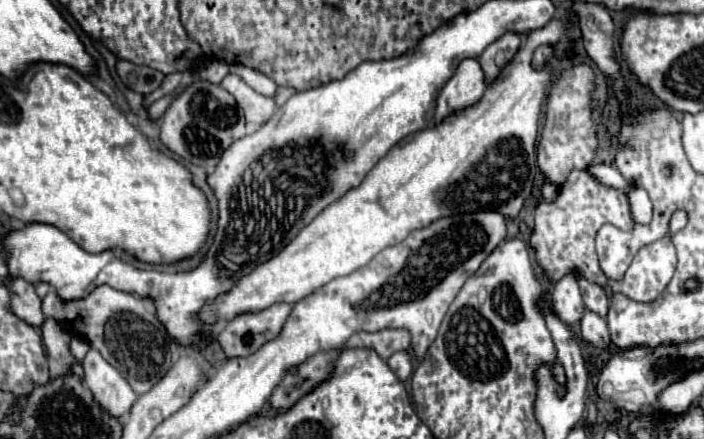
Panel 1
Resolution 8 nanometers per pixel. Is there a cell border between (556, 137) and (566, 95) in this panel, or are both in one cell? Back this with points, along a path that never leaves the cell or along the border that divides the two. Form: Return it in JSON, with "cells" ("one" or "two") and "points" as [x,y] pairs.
{"cells":"one","points":[[557,123]]}

